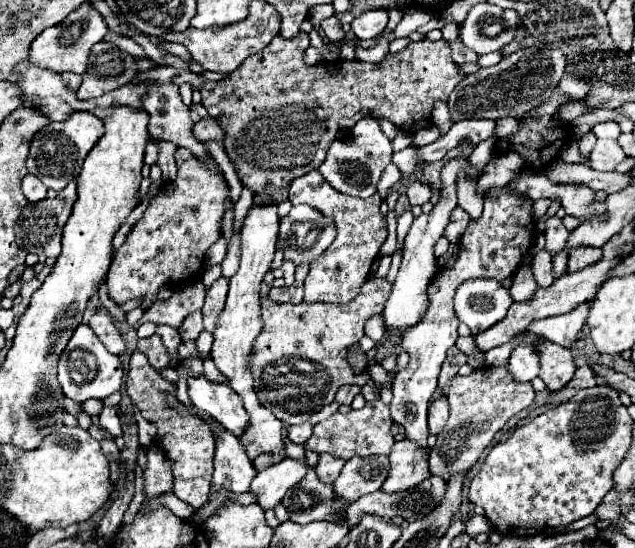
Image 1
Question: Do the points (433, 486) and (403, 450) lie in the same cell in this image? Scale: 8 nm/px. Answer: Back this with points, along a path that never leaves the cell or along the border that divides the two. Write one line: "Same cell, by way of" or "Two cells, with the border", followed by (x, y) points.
Two cells, with the border (381, 490), (386, 493), (399, 493), (400, 491), (416, 487), (418, 483), (422, 483), (424, 479), (431, 476)

